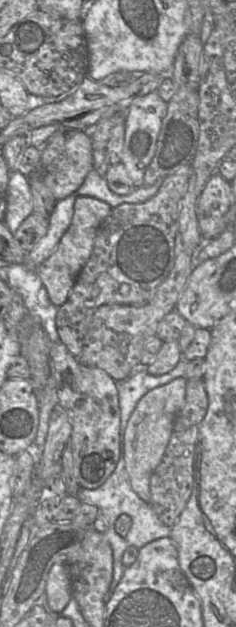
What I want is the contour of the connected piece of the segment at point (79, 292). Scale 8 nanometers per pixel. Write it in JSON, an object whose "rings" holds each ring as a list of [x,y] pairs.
{"rings":[[[186,165],[165,177],[158,192],[147,201],[112,208],[97,229],[90,258],[56,316],[59,338],[73,356],[81,354],[85,335],[98,307],[105,304],[143,306],[168,277],[174,266],[179,215],[191,173],[192,165]]]}

